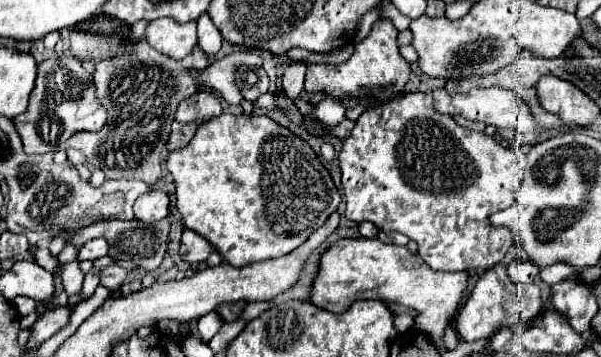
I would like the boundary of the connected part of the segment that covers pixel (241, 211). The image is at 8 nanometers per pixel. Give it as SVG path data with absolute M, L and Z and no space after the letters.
M241 113L209 119L197 129L195 137L183 151L169 155L167 169L177 185L175 205L181 213L183 225L207 239L223 261L233 267L291 253L303 245L341 203L341 195L333 185L329 171L317 159L313 149L267 115L247 117Z

